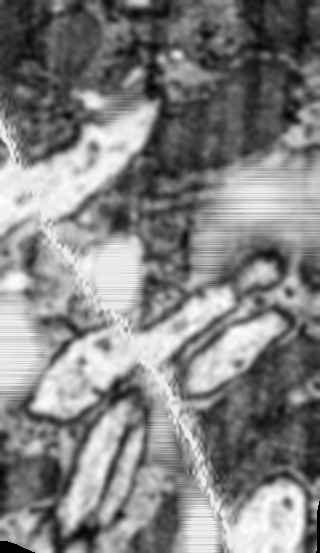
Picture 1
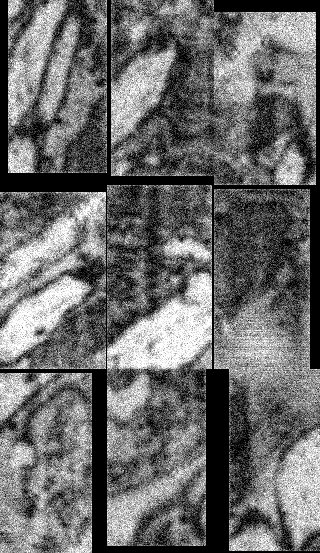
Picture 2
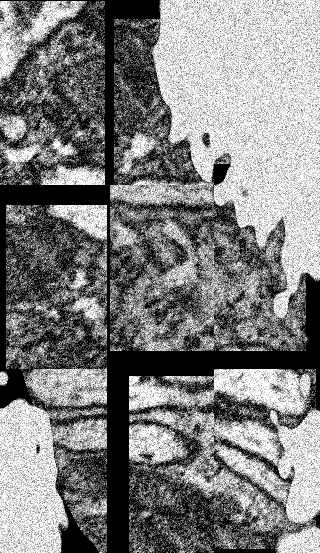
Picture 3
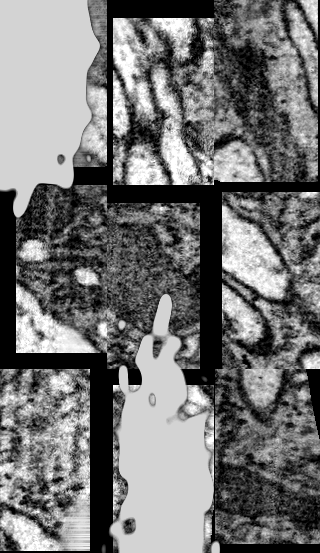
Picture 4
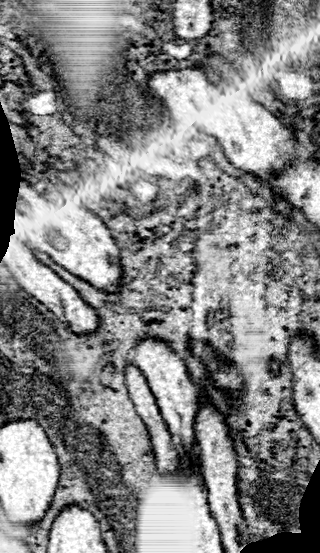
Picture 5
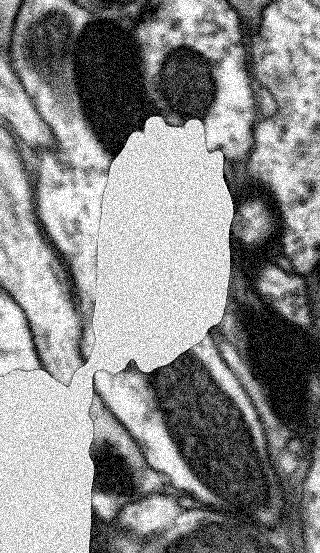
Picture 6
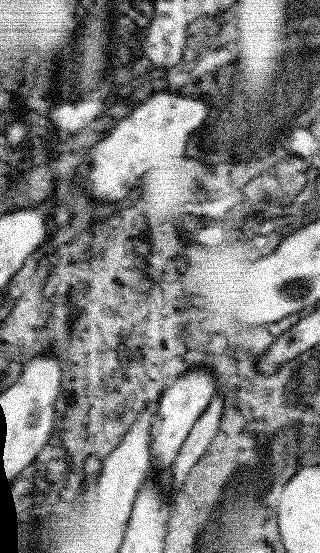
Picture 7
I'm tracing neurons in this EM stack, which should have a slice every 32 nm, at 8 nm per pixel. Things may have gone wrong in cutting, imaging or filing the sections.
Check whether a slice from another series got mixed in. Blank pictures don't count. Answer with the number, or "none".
6

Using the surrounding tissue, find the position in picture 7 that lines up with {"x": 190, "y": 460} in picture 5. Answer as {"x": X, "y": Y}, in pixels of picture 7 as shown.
{"x": 145, "y": 498}

